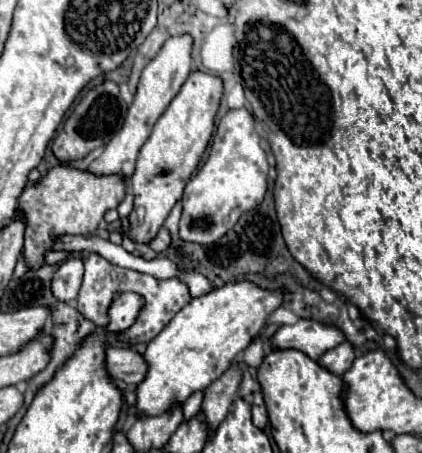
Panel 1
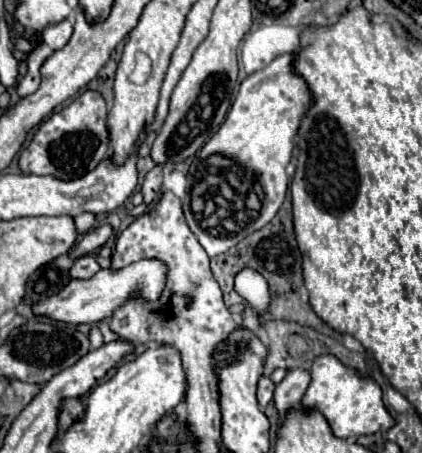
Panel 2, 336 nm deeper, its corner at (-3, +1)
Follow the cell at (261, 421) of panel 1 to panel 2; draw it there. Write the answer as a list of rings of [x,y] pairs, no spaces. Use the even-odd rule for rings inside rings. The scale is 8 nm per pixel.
[[[261,376],[259,388],[257,388],[257,400],[259,400],[259,406],[261,406],[261,408],[265,408],[265,406],[271,402],[273,390],[275,390],[275,384],[273,384],[267,376]]]

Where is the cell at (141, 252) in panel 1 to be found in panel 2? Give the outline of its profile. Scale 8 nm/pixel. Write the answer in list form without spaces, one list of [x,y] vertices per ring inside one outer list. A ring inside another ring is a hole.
[[[91,212],[79,214],[79,216],[75,216],[75,224],[81,234],[87,234],[95,226],[95,214],[91,214]]]

